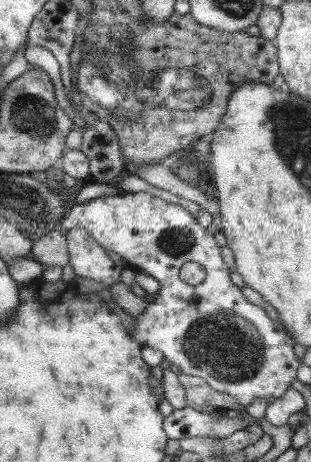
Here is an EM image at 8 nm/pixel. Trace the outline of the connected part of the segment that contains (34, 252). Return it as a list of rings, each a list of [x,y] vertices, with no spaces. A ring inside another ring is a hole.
[[[54,228],[45,236],[33,239],[29,257],[39,262],[43,268],[58,266],[62,269],[67,266],[69,261],[66,240],[60,229]]]

